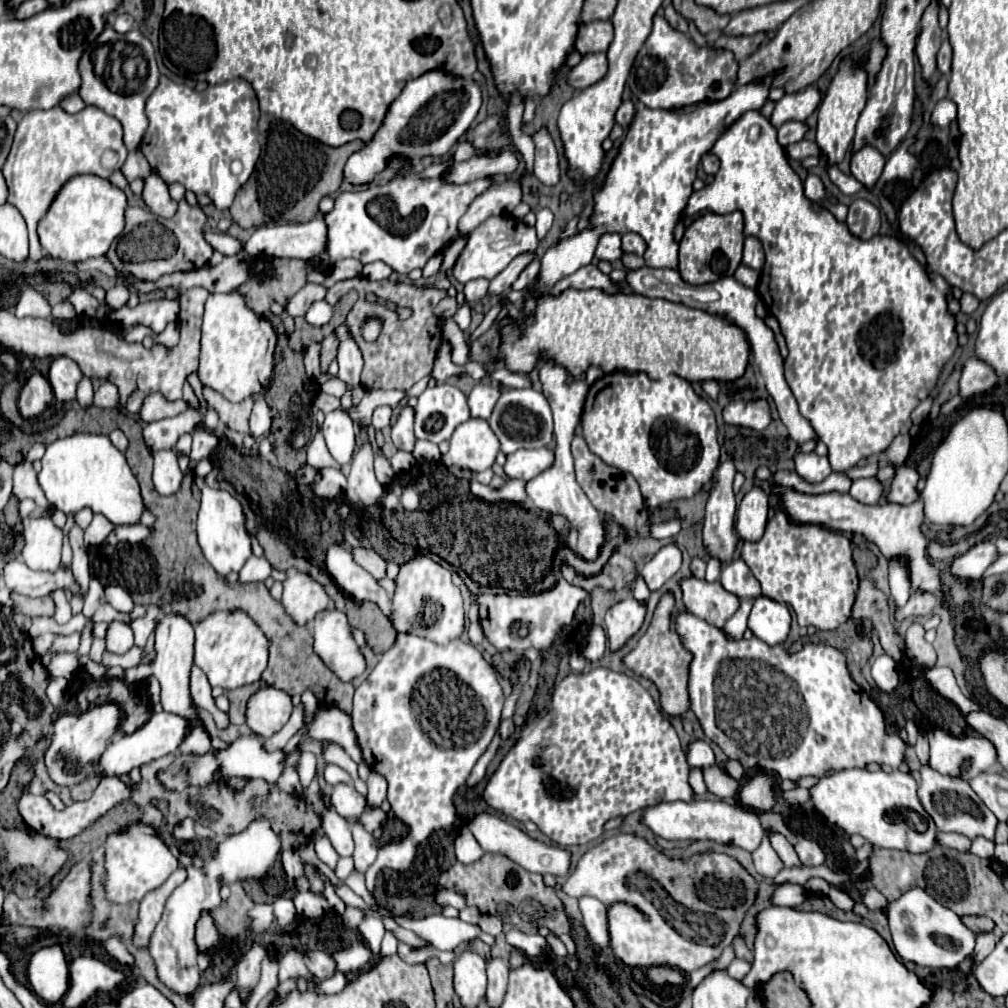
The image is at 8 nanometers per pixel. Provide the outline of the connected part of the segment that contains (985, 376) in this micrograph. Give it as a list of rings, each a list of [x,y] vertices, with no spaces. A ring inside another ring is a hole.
[[[970,357],[964,363],[962,375],[960,375],[960,397],[968,399],[974,395],[980,395],[988,389],[992,389],[998,383],[998,377],[994,375],[994,371],[990,371],[990,367],[986,367],[986,363],[982,363],[980,359]]]

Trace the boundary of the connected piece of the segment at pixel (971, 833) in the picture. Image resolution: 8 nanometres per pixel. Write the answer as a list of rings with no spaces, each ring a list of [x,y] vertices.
[[[928,765],[922,767],[920,775],[922,777],[918,781],[918,799],[920,799],[922,807],[924,807],[924,811],[934,819],[936,831],[960,833],[960,835],[966,835],[972,841],[976,837],[984,837],[984,839],[994,841],[994,833],[996,833],[998,819],[980,801],[980,797],[974,793],[974,789],[970,787],[968,781],[964,781],[960,777],[952,777],[952,775],[942,775],[942,773],[934,771]]]

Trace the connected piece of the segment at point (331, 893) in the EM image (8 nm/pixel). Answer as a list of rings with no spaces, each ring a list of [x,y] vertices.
[[[317,871],[316,875],[324,881],[323,895],[326,898],[330,908],[338,915],[342,916],[346,910],[345,903],[337,896],[333,885],[321,871]]]

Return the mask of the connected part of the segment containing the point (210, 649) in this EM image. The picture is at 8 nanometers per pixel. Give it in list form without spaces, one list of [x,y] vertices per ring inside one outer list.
[[[218,611],[198,623],[194,663],[206,673],[210,685],[218,685],[222,689],[256,683],[268,663],[268,639],[244,611]]]

